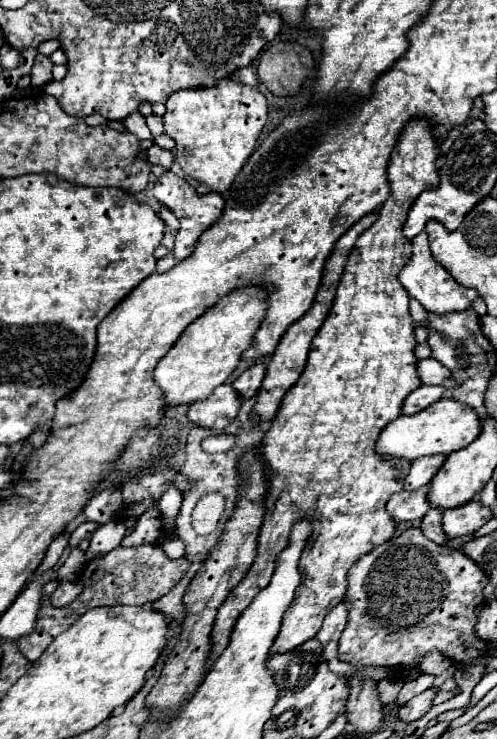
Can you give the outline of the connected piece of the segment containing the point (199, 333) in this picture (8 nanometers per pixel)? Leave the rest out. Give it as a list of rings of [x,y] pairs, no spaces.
[[[245,287],[223,297],[217,305],[193,321],[171,351],[157,363],[153,373],[155,383],[163,391],[165,407],[191,405],[207,399],[215,387],[225,383],[225,379],[235,371],[241,353],[253,343],[253,335],[265,315],[265,307],[265,293],[257,291],[257,287]]]

